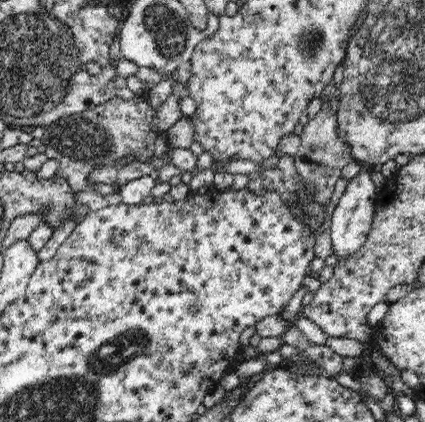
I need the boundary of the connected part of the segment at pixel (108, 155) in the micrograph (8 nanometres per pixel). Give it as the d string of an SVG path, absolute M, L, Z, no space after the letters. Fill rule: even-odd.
M137 95L125 100L115 96L109 101L97 105L91 110L76 115L67 115L45 128L42 145L45 145L47 159L55 159L59 166L53 180L63 178L73 193L86 190L89 178L96 168L116 165L119 161L140 161L150 163L155 170L171 165L172 151L167 131L160 132L154 125L157 108L148 101L148 96ZM162 136L166 150L161 156L155 155L155 140Z

